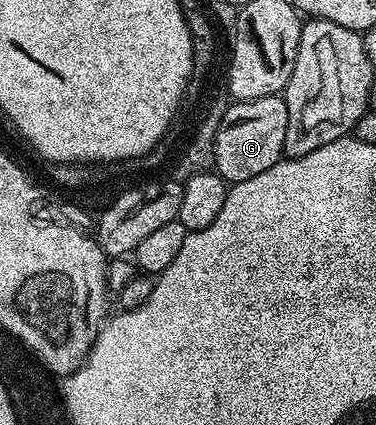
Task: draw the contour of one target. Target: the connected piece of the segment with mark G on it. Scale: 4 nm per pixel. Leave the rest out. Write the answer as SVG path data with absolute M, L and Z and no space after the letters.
M284 96L233 101L217 128L213 169L227 183L268 173L276 161L282 160L286 139L287 107Z

